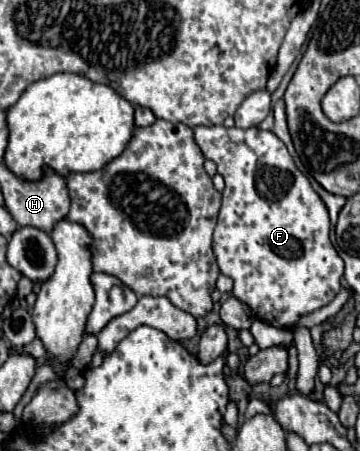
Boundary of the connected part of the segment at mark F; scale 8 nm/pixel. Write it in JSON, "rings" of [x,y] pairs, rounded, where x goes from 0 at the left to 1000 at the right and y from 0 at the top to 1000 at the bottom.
{"rings":[[[547,279],[542,310],[569,350],[603,364],[603,381],[625,395],[619,452],[592,519],[592,559],[614,608],[647,621],[647,656],[686,674],[708,705],[775,727],[808,732],[819,714],[897,678],[908,678],[947,643],[953,576],[914,532],[914,475],[869,421],[853,390],[831,381],[792,319],[758,297],[719,284],[614,284]]]}

